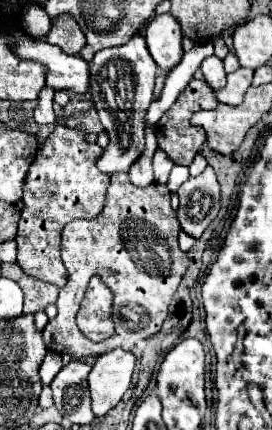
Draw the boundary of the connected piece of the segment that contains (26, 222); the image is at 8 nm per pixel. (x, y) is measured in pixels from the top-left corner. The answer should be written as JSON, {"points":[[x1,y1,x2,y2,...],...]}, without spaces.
{"points":[[56,124,54,132,40,144,34,162,30,164,26,182,24,182,24,198,18,226,18,266,30,276,38,276,38,280,64,286,68,280,68,272,60,258,60,234,62,228,76,218,96,218,102,212,108,174,102,174,94,162,102,148,98,144,90,144,84,140,82,130,66,128]]}

